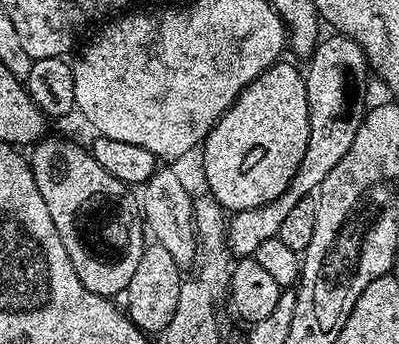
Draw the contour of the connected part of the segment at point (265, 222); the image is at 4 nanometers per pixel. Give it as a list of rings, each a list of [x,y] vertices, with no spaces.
[[[333,32],[332,37],[325,36],[312,56],[307,58],[308,69],[303,70],[304,86],[308,92],[308,138],[306,139],[306,155],[302,155],[302,163],[290,179],[286,191],[278,195],[270,203],[253,209],[241,209],[228,217],[228,251],[233,258],[250,257],[260,250],[266,239],[280,236],[280,228],[290,210],[301,199],[313,196],[319,190],[322,179],[334,171],[334,166],[350,151],[350,143],[354,143],[354,135],[358,135],[360,120],[364,118],[366,104],[364,96],[368,93],[367,77],[370,77],[368,60],[354,43],[354,39]]]

